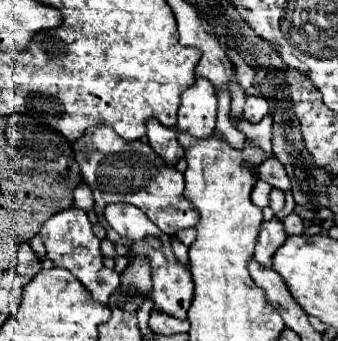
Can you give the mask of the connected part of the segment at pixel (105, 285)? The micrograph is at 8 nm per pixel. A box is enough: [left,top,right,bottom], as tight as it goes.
[40,209,120,303]

